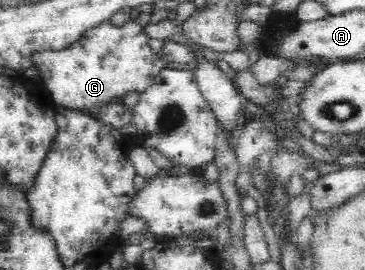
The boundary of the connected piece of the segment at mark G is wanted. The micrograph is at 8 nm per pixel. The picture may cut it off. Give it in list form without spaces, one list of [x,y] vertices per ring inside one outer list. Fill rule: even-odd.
[[[131,17],[102,21],[88,29],[68,48],[60,52],[34,52],[32,64],[40,71],[42,84],[55,107],[82,113],[94,121],[120,132],[132,122],[132,109],[123,103],[128,92],[140,92],[154,84],[154,77],[166,67],[149,47],[144,29]]]

